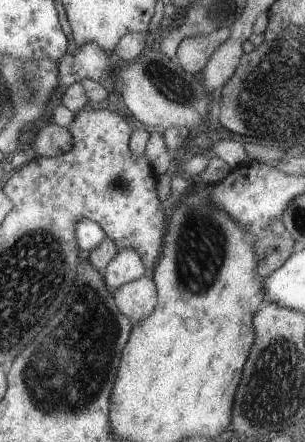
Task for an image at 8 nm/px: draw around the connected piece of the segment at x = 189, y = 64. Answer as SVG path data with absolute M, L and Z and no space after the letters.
M222 27L207 35L184 37L175 50L180 68L194 76L200 74L212 51L229 37L229 28Z

